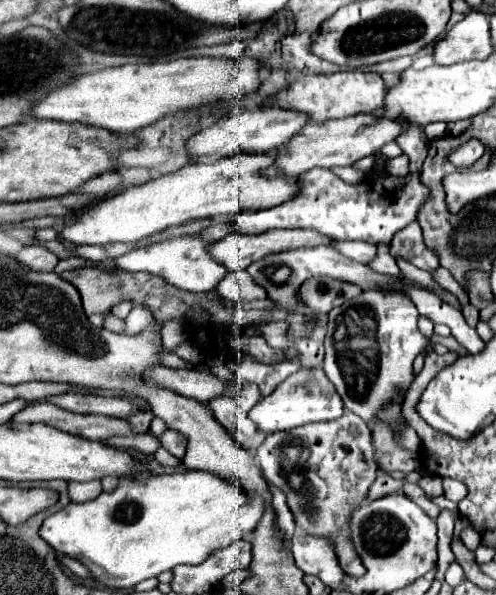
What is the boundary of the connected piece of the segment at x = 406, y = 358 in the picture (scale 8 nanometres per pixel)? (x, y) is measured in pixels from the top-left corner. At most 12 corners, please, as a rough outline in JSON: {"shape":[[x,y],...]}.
{"shape":[[402,290],[330,310],[324,372],[366,422],[414,380],[426,338]]}

